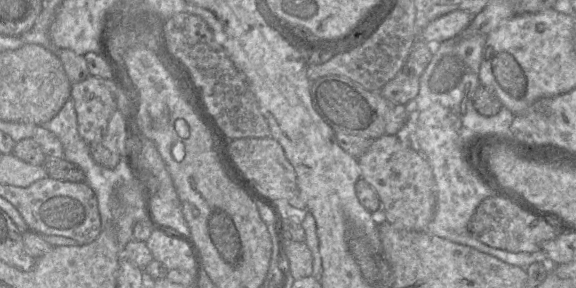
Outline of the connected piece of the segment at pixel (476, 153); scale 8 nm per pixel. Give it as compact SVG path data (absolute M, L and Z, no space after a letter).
M458 34L453 38L434 45L432 59L419 77L419 93L412 101L411 106L414 111L412 146L429 163L435 180L436 192L434 216L425 232L456 244L474 248L480 252L494 256L507 264L528 268L533 263L543 260L541 249L534 253L512 253L492 248L473 238L467 230L471 217L484 199L495 195L503 197L494 187L490 175L481 163L481 153L484 147L494 140L515 139L510 131L510 126L515 115L508 108L502 106L496 115L487 117L481 115L473 104L474 92L480 85L479 69L486 38L487 35L485 34L476 34L471 37L462 37L461 34Z

